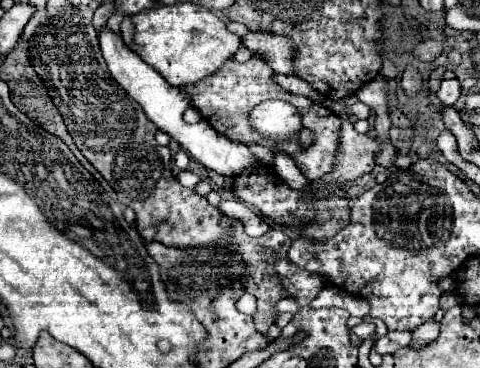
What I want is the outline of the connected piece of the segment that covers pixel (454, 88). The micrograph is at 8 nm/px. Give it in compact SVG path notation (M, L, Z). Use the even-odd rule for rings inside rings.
M451 78L451 80L443 80L441 86L439 86L439 100L445 104L445 106L453 106L457 100L459 100L459 94L461 94L461 88L459 88L459 80L457 78Z

